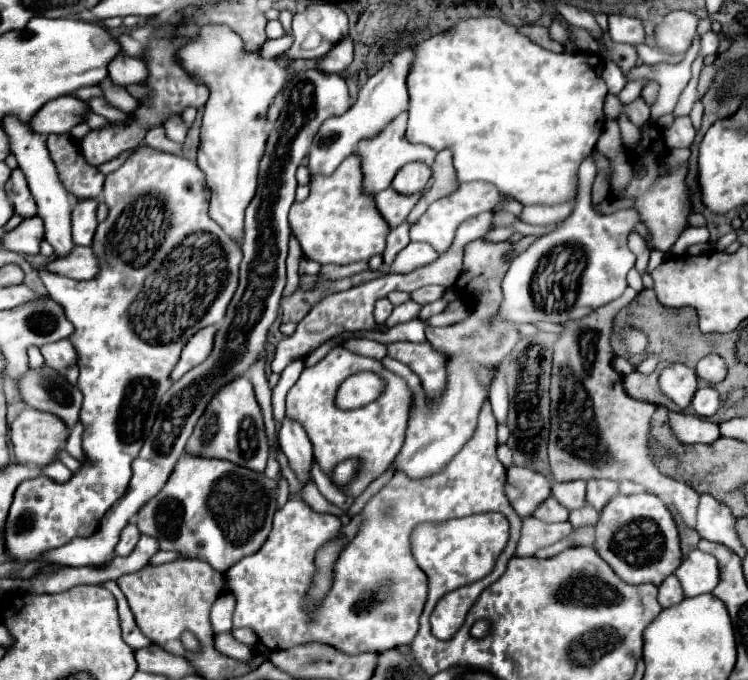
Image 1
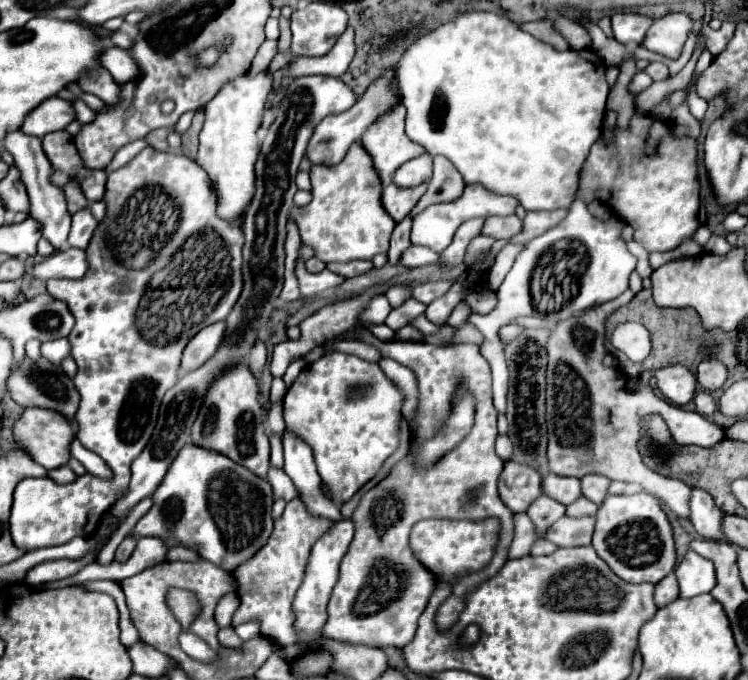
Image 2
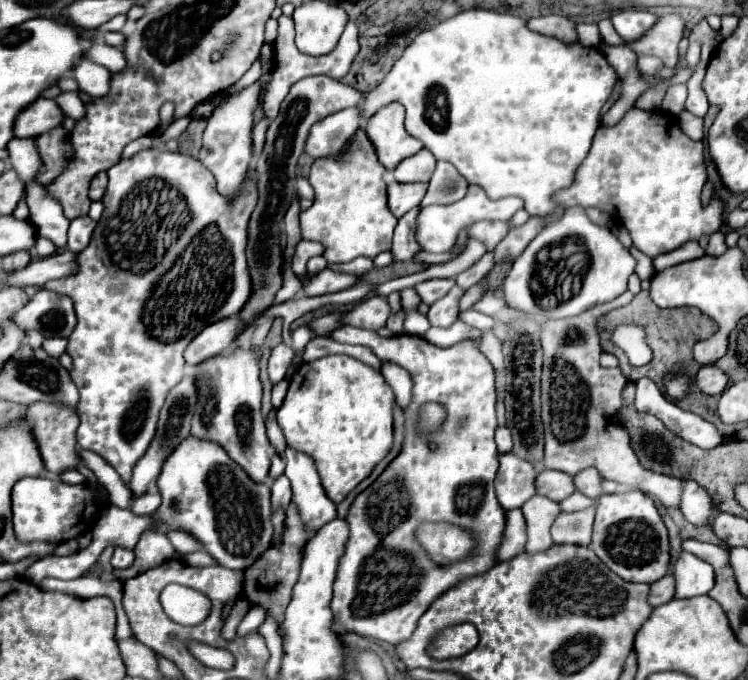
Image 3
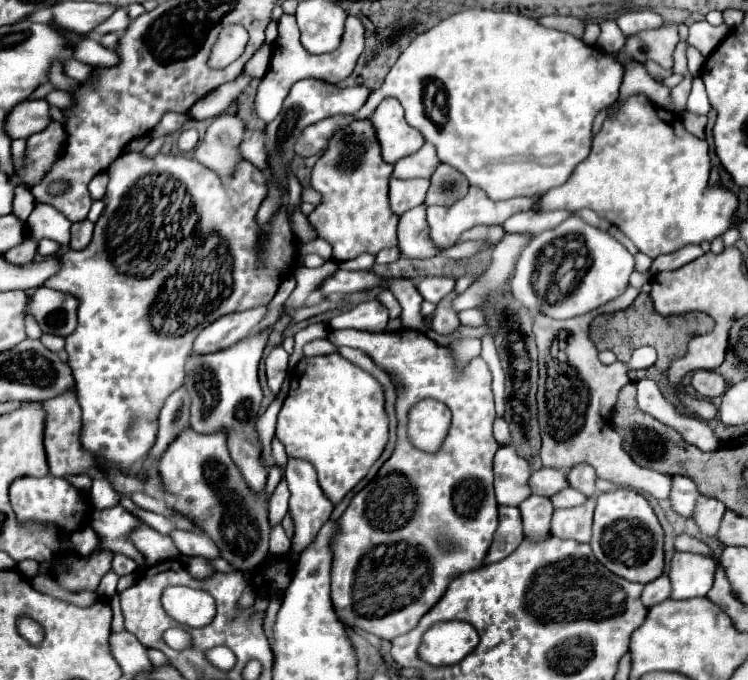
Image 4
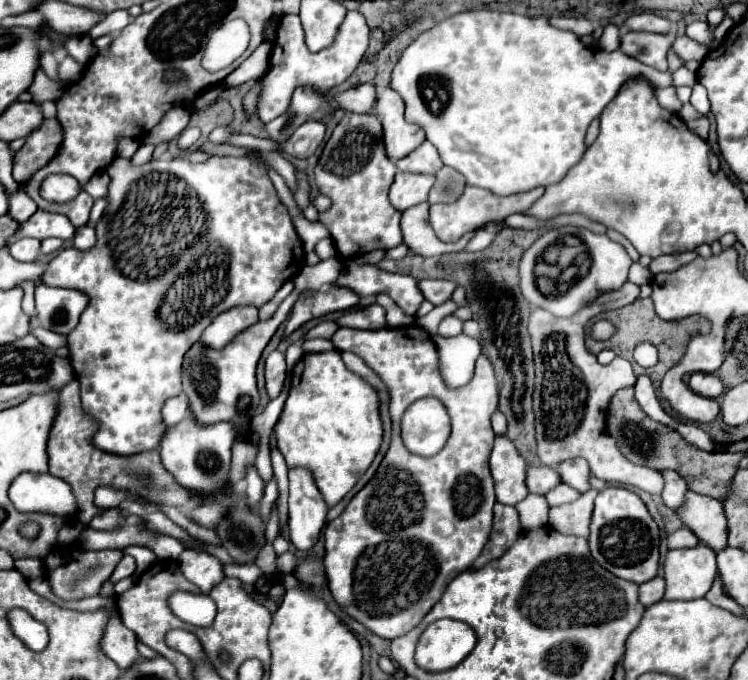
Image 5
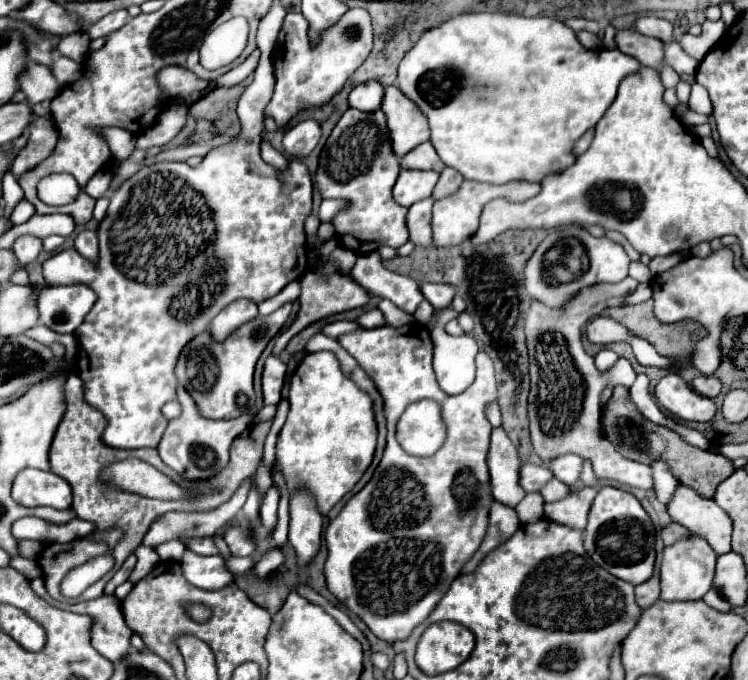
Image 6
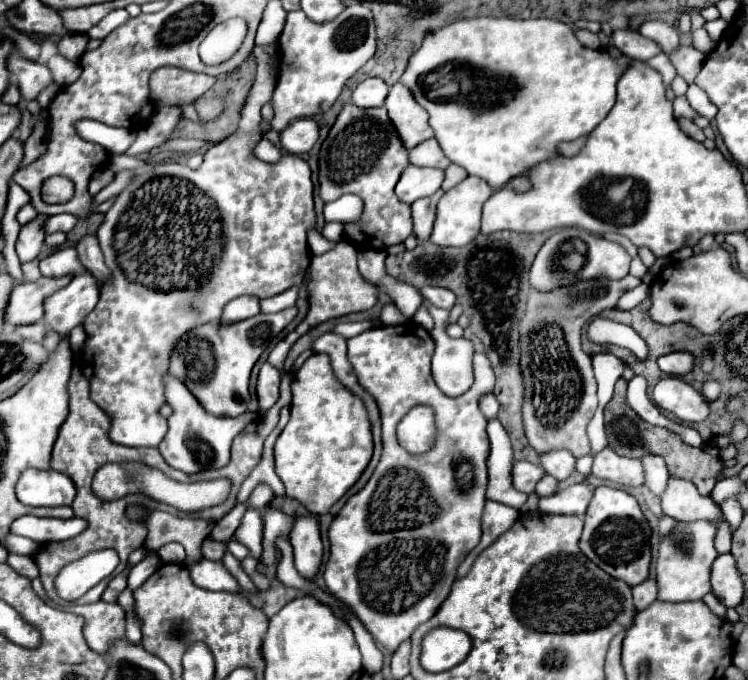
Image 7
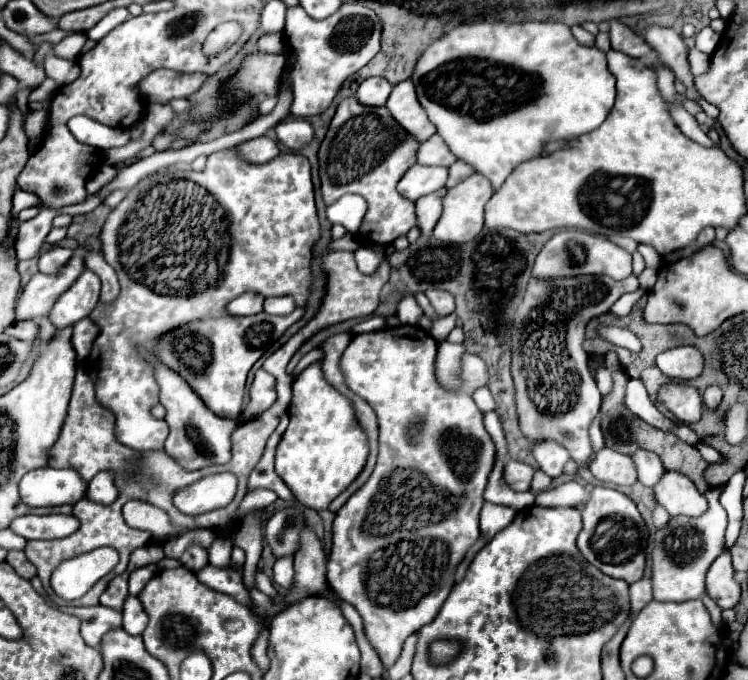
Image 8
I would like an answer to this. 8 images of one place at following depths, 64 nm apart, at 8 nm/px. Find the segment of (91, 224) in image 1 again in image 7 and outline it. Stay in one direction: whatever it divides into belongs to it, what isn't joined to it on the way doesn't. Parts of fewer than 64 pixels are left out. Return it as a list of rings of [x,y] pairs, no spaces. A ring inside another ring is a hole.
[[[90,234],[82,236],[82,240],[78,242],[76,250],[78,250],[80,262],[92,272],[92,276],[96,280],[110,278],[110,270],[104,264],[104,256],[102,256],[102,250],[98,246],[98,238],[96,236],[90,236]]]

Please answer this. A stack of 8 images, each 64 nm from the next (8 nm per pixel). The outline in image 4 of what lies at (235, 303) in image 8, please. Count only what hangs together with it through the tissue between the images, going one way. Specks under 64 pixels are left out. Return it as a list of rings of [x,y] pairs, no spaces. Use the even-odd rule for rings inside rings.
[[[260,306],[260,308],[250,308],[246,312],[226,314],[218,318],[218,322],[212,322],[208,328],[204,328],[198,334],[190,354],[192,356],[212,354],[234,346],[234,342],[240,342],[258,326],[258,322],[266,316],[266,312],[268,312],[266,306]]]

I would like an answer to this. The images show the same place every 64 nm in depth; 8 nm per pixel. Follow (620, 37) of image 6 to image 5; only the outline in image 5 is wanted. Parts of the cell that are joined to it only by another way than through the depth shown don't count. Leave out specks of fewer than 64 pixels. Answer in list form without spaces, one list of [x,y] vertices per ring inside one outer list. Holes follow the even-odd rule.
[[[624,32],[620,50],[642,64],[648,64],[656,70],[668,70],[668,50],[674,44],[676,34],[646,34],[646,32]]]

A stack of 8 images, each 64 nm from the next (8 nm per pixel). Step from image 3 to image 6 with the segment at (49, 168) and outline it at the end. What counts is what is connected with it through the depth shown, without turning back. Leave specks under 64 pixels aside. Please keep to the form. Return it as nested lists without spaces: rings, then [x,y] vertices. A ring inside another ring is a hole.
[[[36,118],[30,126],[30,138],[28,144],[16,154],[16,158],[12,160],[12,174],[14,176],[22,176],[24,172],[32,170],[34,166],[38,166],[46,156],[52,154],[56,142],[58,142],[58,130],[54,126],[52,118]]]

